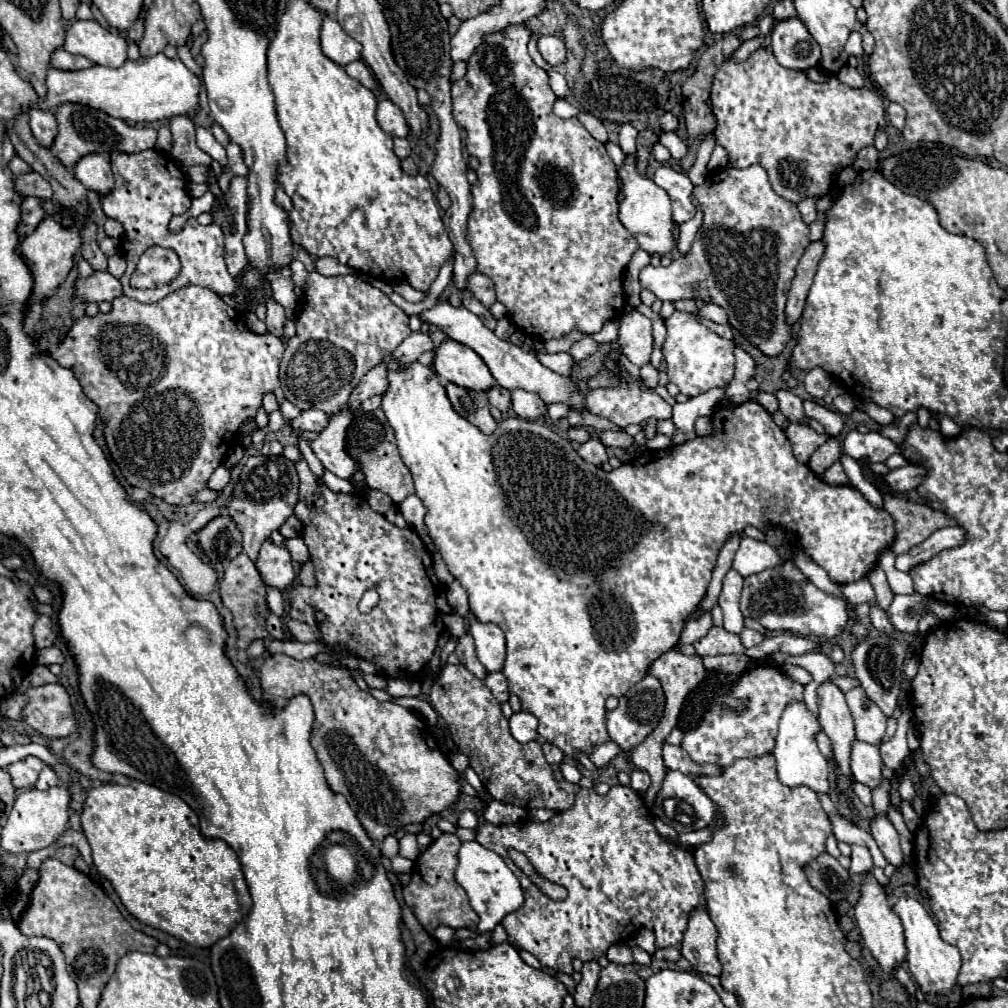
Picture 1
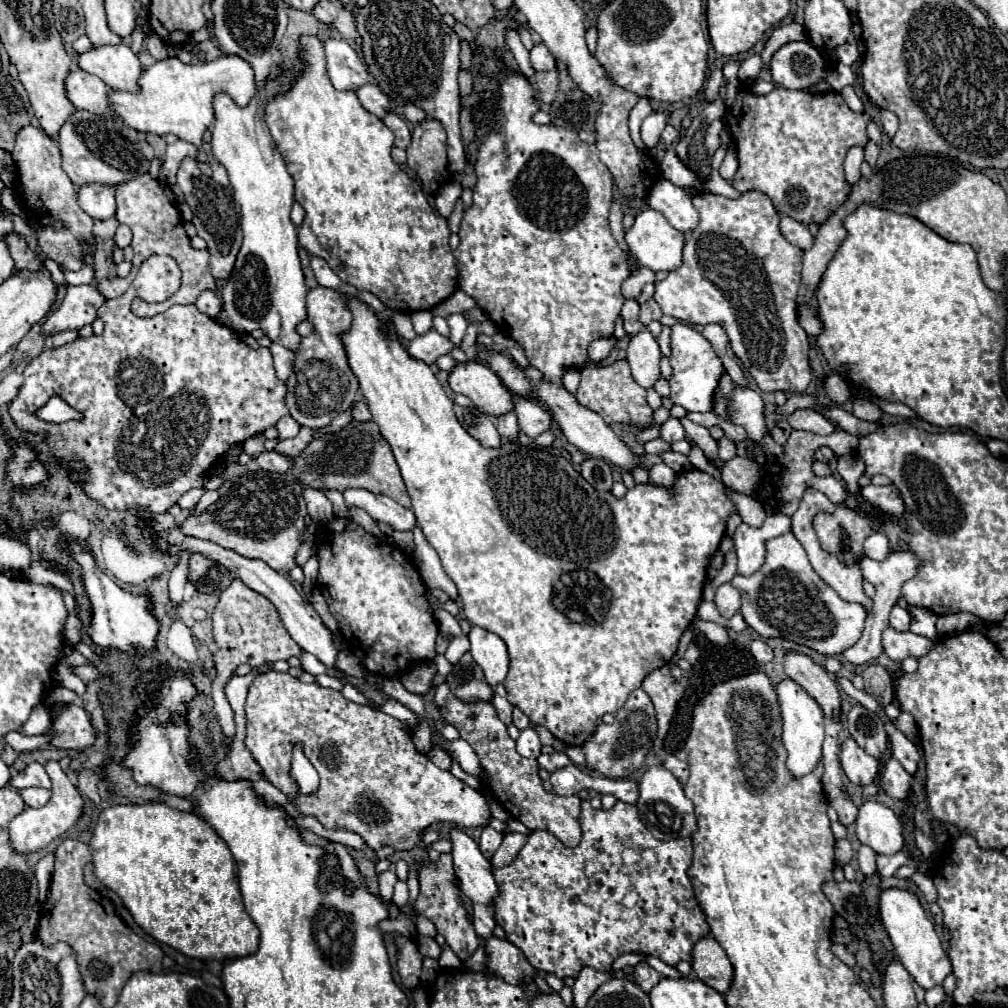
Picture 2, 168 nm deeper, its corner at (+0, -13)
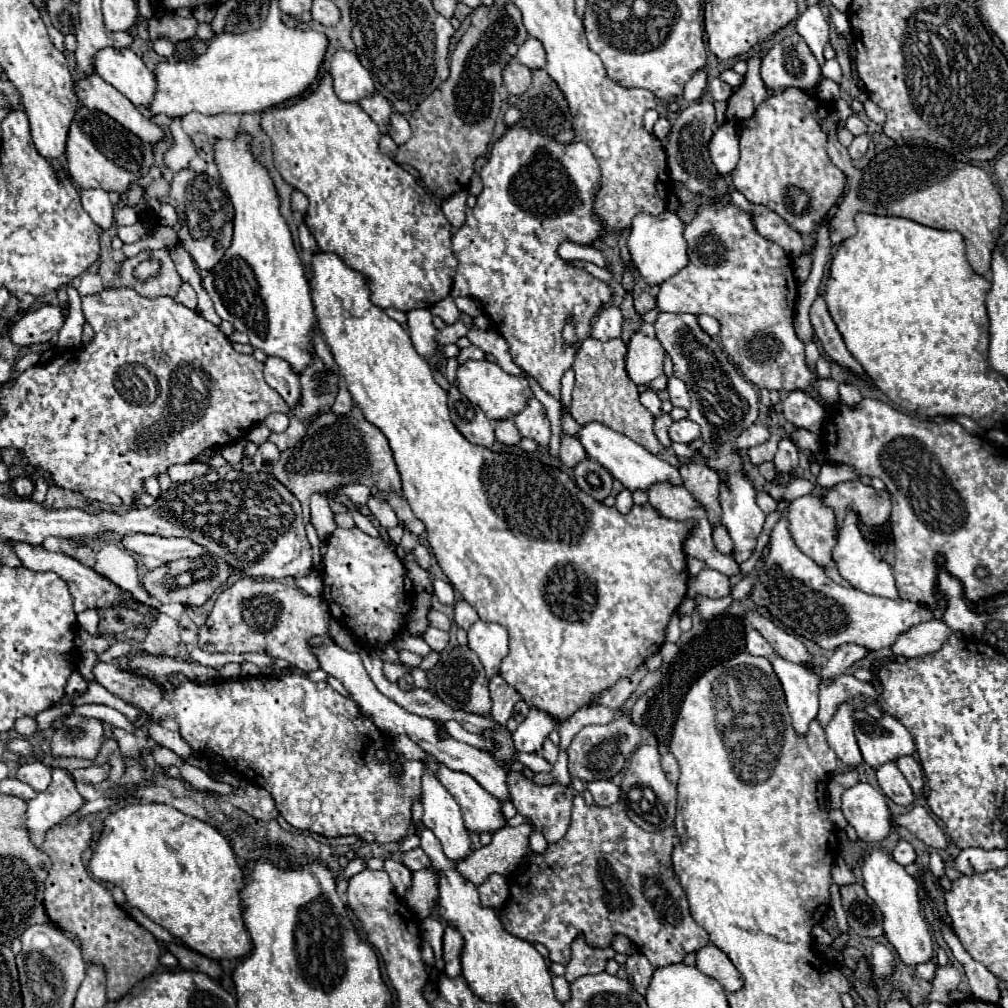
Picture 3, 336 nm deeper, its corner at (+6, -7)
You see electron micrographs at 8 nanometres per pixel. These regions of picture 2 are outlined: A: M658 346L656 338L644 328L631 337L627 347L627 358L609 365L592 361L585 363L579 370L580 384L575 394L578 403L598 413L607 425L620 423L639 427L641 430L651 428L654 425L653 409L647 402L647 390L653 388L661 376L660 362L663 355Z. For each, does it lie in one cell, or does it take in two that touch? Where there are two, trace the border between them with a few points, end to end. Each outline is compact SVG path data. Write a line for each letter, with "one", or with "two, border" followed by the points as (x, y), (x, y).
A: two, border (627, 358), (631, 376), (646, 390)

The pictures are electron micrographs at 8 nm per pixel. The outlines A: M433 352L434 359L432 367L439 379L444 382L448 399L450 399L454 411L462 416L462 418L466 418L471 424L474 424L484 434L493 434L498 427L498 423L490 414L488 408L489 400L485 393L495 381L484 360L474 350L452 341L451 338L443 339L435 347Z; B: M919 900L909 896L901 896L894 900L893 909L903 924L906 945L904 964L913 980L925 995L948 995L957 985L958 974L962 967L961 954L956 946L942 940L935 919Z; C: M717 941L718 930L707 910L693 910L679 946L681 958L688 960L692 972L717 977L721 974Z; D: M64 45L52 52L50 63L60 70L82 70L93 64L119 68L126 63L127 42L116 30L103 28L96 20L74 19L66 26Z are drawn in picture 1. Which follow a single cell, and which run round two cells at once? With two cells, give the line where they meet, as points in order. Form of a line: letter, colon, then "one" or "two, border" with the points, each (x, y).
A: two, border (444, 382), (451, 381), (475, 391), (485, 392)
B: one
C: one
D: two, border (61, 47), (71, 53), (83, 55), (93, 63)

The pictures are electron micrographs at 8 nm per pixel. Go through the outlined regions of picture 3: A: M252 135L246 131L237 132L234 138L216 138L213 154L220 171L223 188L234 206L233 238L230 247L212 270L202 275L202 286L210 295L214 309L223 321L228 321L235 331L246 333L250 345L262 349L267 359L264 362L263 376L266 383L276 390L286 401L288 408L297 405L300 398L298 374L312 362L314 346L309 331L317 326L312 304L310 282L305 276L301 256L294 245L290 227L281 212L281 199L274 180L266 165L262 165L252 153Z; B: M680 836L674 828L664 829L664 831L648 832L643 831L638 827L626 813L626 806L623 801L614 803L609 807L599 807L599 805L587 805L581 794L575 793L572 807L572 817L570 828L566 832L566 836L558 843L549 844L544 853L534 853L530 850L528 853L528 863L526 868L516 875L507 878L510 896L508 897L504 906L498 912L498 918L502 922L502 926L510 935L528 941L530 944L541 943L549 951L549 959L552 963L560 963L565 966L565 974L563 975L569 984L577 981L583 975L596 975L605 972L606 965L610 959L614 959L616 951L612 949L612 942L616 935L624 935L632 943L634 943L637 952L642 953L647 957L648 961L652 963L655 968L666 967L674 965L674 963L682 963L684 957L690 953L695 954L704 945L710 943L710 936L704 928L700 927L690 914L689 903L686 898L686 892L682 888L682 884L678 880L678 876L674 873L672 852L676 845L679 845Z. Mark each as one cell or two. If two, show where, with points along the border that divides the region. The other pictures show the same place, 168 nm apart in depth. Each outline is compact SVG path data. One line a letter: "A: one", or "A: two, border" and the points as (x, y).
A: two, border (267, 356), (274, 355), (283, 358), (298, 373)
B: two, border (610, 946), (603, 948), (592, 946), (579, 936), (571, 945), (570, 958), (564, 965)

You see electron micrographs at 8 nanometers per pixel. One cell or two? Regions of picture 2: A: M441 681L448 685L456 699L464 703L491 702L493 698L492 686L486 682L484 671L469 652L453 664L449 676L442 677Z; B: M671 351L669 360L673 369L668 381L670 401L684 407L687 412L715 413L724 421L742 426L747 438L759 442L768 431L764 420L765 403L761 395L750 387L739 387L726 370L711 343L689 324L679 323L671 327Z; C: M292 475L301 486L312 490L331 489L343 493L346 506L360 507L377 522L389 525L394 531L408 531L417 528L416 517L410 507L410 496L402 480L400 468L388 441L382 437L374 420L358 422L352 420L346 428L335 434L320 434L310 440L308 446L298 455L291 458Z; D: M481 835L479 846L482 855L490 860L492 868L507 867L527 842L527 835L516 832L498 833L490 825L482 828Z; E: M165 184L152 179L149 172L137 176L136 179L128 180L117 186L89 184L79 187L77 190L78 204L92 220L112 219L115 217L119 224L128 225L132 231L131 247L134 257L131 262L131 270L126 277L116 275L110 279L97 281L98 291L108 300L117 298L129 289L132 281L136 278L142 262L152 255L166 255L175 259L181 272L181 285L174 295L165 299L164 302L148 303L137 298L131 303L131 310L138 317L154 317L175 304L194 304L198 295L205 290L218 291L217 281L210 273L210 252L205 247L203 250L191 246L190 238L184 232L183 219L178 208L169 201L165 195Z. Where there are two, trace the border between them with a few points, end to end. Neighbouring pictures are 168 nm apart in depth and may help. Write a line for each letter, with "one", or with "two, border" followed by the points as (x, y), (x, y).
A: one
B: two, border (724, 370), (714, 389), (711, 410)
C: two, border (343, 492), (346, 488), (350, 487), (367, 489), (379, 494), (385, 494), (407, 509)
D: two, border (504, 834), (497, 847), (491, 859)
E: two, border (115, 186), (115, 201), (115, 216)

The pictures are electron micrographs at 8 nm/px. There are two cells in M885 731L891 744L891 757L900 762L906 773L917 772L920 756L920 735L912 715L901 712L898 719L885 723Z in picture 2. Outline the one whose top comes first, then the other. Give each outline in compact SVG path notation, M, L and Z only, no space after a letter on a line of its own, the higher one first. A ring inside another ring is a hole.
M901 712L898 716L898 719L892 721L894 727L898 729L908 740L911 740L912 743L916 744L916 746L920 747L920 735L918 732L918 727L916 727L916 723L912 715L909 713Z
M892 721L885 723L885 731L891 744L891 757L900 762L906 773L912 776L916 774L917 769L919 769L918 762L921 760L920 756L922 754L920 747L916 746L916 744L912 743L911 740L908 740L905 735L898 731Z

